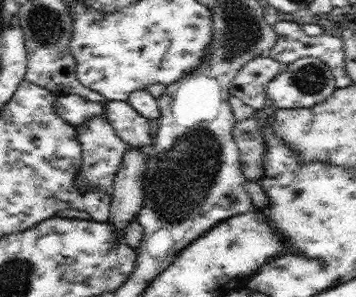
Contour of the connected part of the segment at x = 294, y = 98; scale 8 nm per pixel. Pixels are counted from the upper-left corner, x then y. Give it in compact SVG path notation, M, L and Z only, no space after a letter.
M304 56L283 65L281 72L267 87L268 99L272 99L276 108L311 108L323 102L336 92L335 77L330 68L317 57Z

